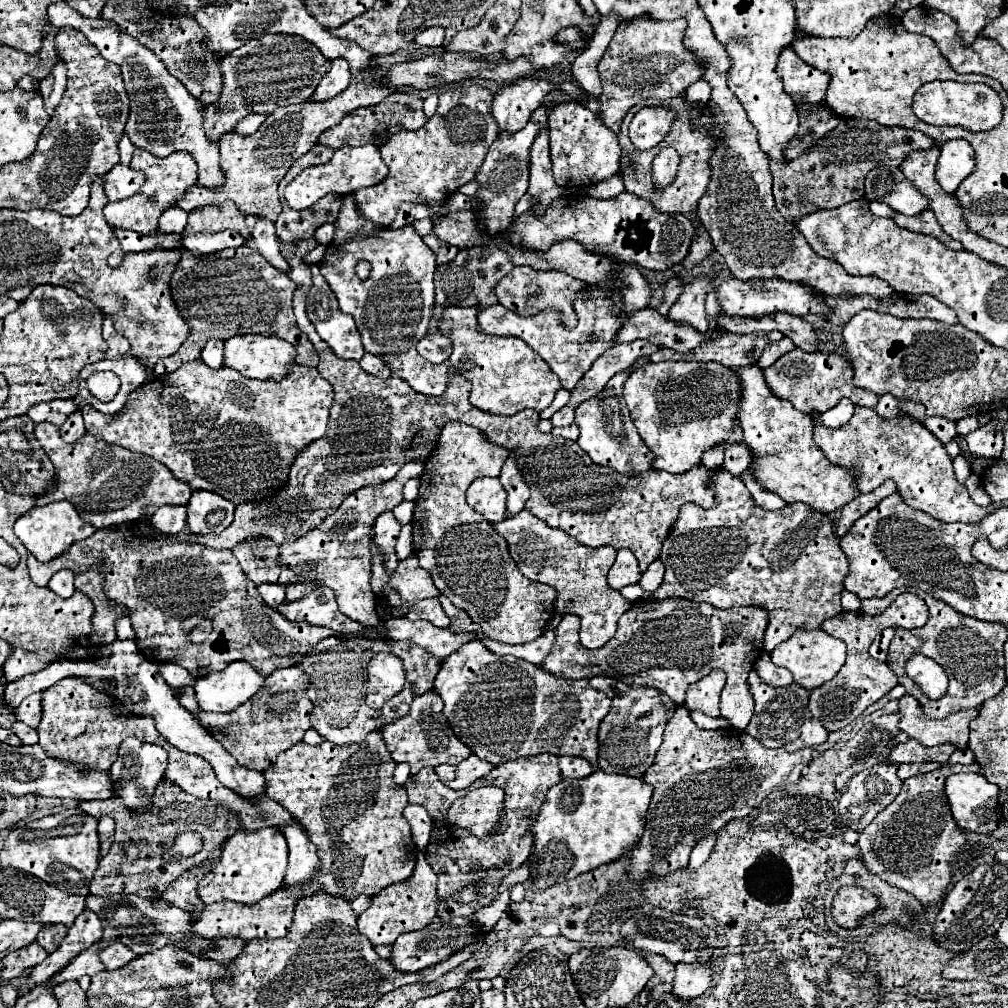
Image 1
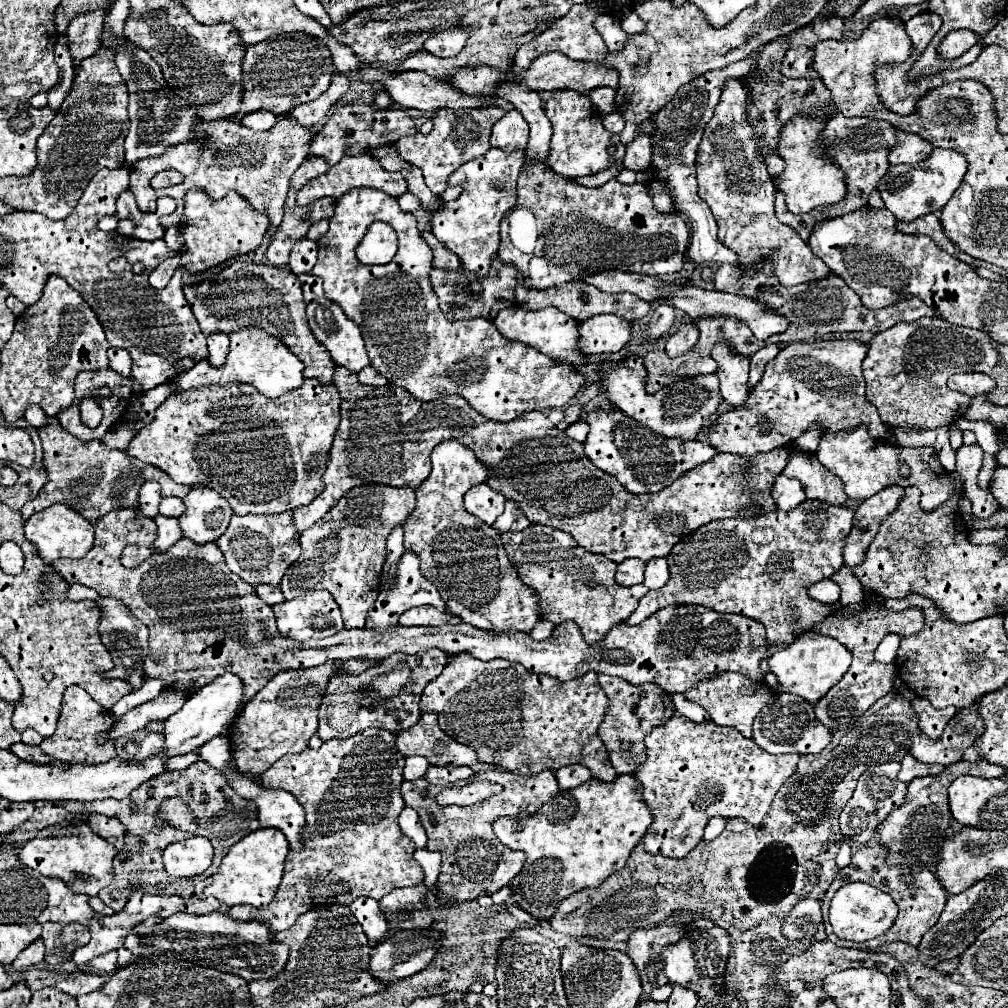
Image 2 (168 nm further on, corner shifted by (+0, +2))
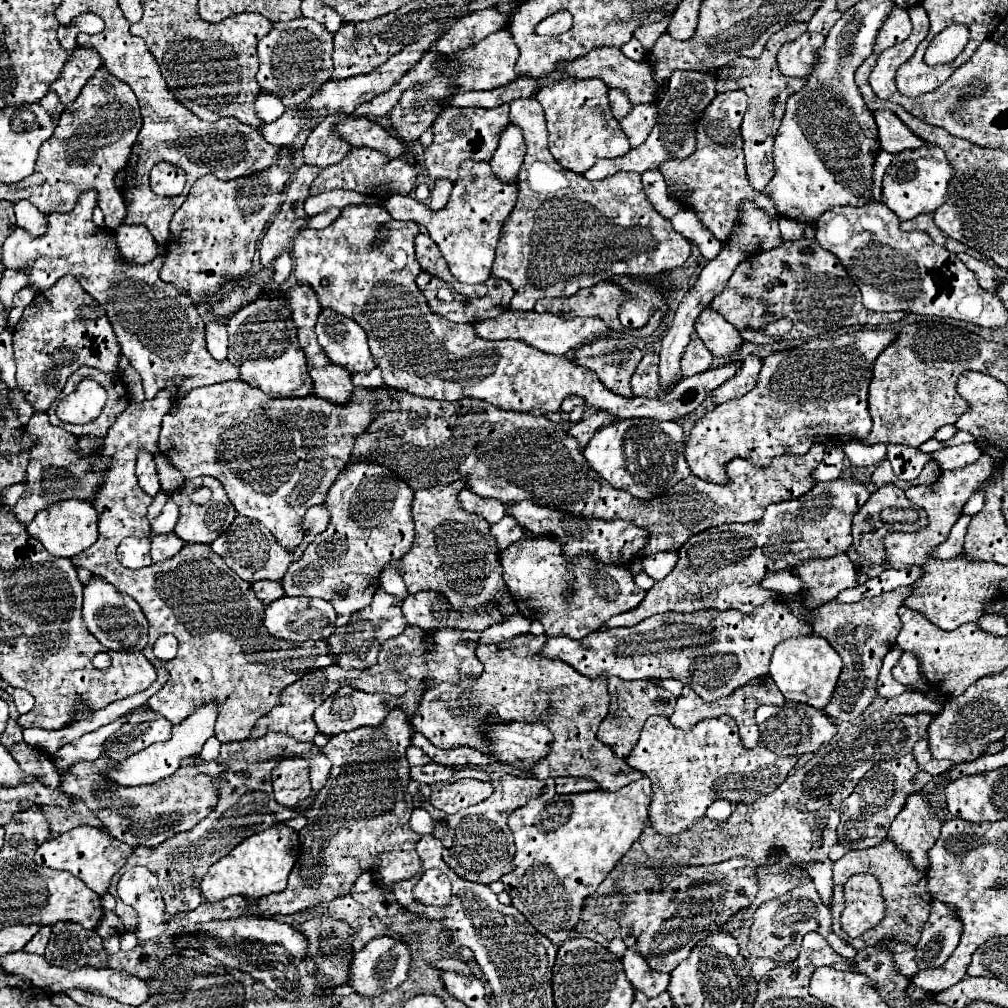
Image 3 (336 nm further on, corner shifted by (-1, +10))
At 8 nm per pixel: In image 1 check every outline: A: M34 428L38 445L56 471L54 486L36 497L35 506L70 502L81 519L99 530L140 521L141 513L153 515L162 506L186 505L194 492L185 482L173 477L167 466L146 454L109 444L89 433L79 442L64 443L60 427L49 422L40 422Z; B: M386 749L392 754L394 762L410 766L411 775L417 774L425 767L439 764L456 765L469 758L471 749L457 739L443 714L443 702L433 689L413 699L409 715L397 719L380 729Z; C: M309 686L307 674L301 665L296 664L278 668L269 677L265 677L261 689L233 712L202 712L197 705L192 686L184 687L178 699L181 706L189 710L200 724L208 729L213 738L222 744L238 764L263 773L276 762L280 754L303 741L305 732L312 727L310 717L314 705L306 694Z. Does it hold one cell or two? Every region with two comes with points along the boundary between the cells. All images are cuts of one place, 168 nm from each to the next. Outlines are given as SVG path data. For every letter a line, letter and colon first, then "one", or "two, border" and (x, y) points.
A: one
B: one
C: one

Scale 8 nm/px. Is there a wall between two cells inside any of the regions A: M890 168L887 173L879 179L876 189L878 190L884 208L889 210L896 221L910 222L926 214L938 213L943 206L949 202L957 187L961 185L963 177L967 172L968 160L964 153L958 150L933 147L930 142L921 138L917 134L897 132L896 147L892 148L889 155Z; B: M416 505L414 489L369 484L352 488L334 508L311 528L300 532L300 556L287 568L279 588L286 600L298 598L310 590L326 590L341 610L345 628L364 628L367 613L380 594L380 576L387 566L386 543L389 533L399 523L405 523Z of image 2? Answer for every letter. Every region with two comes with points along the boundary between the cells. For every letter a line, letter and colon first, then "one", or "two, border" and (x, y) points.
A: two, border (934, 147), (928, 156), (919, 163), (914, 165), (890, 165)
B: one

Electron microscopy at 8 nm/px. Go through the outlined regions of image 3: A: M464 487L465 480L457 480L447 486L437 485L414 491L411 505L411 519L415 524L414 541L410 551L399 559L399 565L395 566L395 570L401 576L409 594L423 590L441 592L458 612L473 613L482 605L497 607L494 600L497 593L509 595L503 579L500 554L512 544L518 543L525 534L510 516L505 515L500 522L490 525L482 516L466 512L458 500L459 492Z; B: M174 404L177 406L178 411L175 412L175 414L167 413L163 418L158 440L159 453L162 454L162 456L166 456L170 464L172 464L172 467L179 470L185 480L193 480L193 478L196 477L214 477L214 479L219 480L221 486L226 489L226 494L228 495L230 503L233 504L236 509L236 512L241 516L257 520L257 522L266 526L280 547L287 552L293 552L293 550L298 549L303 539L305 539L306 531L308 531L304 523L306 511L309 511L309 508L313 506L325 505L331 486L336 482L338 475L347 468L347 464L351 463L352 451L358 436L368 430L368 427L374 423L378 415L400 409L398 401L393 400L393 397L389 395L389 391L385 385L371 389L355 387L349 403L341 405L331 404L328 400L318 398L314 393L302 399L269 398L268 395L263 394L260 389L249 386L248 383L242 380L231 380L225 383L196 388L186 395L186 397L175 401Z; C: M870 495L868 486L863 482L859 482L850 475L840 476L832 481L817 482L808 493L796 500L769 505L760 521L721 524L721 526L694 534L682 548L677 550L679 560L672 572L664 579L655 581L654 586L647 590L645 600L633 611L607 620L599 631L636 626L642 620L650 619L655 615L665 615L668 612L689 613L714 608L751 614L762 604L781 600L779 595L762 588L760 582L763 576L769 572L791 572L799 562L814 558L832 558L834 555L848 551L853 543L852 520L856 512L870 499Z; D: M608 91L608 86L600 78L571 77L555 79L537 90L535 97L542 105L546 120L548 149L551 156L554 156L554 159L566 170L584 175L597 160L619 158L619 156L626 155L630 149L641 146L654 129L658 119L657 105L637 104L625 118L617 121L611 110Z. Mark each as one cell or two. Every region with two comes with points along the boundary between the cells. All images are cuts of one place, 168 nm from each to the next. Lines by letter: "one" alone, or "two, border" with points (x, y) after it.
A: two, border (490, 525), (489, 531), (495, 543), (496, 551), (499, 554)
B: one
C: one
D: two, border (619, 121), (621, 130), (625, 134), (631, 148)

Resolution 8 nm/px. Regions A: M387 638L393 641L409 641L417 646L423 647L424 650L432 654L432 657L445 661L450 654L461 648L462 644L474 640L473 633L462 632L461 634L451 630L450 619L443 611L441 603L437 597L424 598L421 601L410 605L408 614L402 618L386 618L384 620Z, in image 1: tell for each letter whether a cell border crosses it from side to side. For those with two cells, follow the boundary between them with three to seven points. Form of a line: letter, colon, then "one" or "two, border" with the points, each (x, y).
A: two, border (405, 617), (411, 620), (422, 618), (439, 627), (449, 627)

